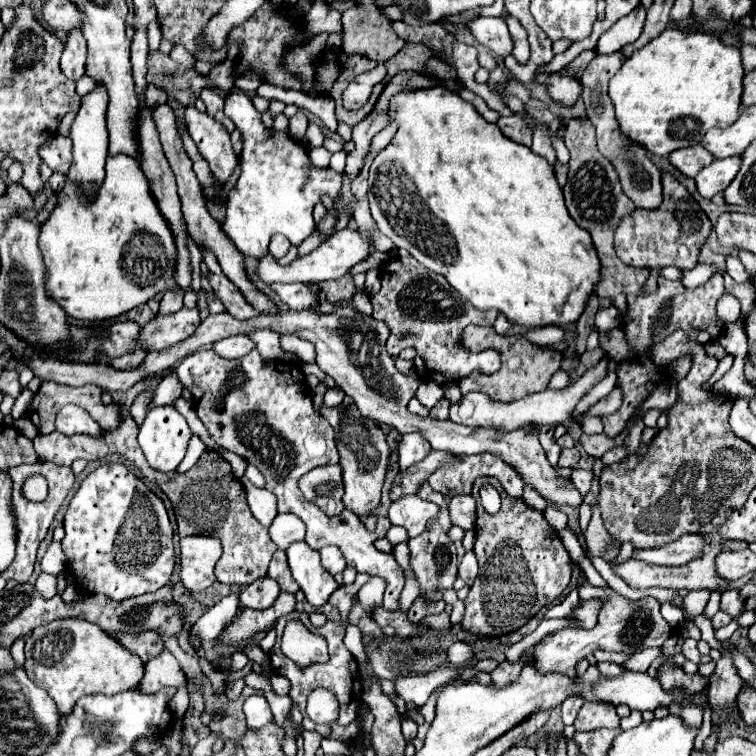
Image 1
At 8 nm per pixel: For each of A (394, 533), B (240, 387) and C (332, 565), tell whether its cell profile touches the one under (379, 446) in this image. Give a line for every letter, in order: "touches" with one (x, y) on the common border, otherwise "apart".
A: apart
B: touches (334, 433)
C: apart

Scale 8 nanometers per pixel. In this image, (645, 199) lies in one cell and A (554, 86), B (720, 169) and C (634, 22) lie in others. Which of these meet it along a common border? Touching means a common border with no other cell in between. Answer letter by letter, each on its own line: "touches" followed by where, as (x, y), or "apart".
A: touches (580, 86)
B: apart
C: touches (608, 53)

